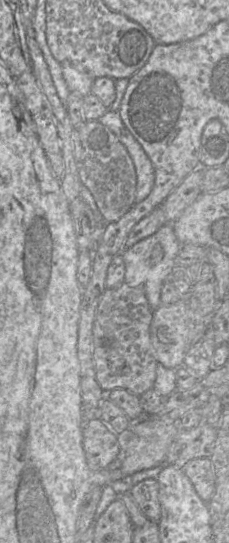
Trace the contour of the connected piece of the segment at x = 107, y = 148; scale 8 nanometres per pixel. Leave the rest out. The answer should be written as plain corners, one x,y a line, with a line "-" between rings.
98,120
84,121
74,128
74,157
81,182
90,190
107,223
118,221
135,204
136,196
136,171
126,147
107,126

